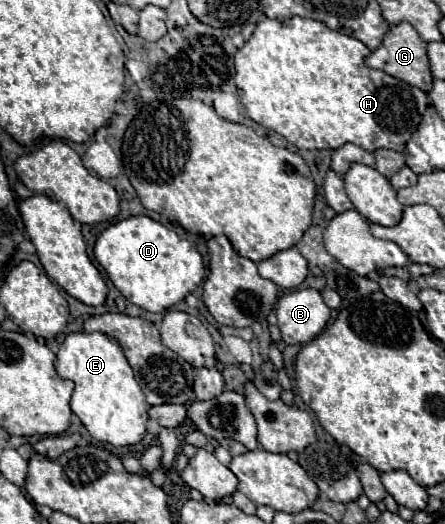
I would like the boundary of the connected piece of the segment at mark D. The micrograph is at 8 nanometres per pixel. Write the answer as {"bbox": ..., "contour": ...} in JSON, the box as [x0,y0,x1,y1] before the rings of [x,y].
{"bbox":[93,215,205,313],"contour":[[[145,215],[129,217],[107,227],[97,237],[93,255],[127,301],[153,313],[167,311],[183,301],[205,277],[203,257],[195,245]]]}

